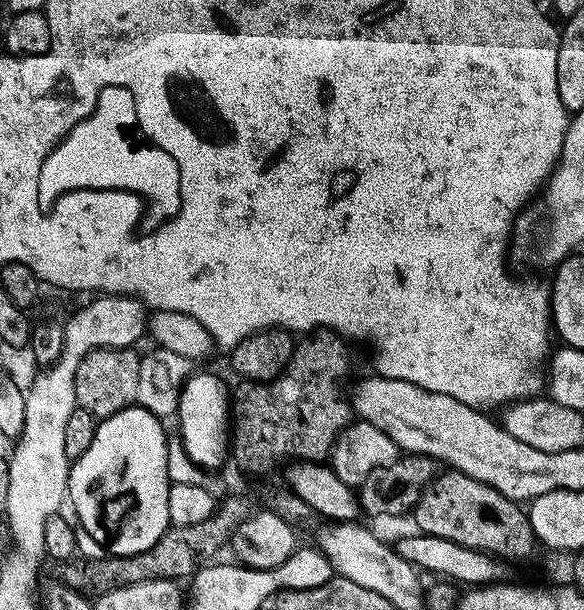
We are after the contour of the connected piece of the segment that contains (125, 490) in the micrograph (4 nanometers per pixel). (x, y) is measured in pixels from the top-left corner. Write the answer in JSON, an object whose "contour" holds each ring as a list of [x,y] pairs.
{"contour":[[[125,408],[116,414],[112,414],[108,419],[99,423],[96,430],[96,438],[92,438],[92,446],[88,446],[88,450],[84,450],[84,454],[80,454],[78,460],[73,461],[70,465],[70,483],[68,485],[68,504],[74,507],[74,512],[78,515],[78,520],[82,523],[82,528],[95,540],[98,544],[103,544],[105,551],[112,556],[131,556],[132,554],[140,554],[144,550],[148,550],[152,546],[156,546],[156,542],[166,529],[171,527],[169,518],[169,490],[172,485],[170,478],[170,448],[166,445],[166,432],[162,429],[163,421],[150,413],[146,408]]]}

